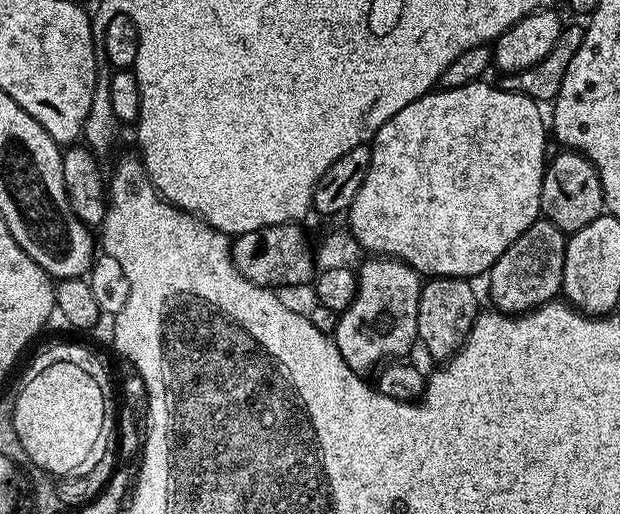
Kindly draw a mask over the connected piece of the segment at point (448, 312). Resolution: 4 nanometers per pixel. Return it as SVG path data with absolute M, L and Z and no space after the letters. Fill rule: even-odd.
M441 276L431 277L421 285L417 339L438 362L447 361L461 347L479 316L480 306L471 284L465 277Z

